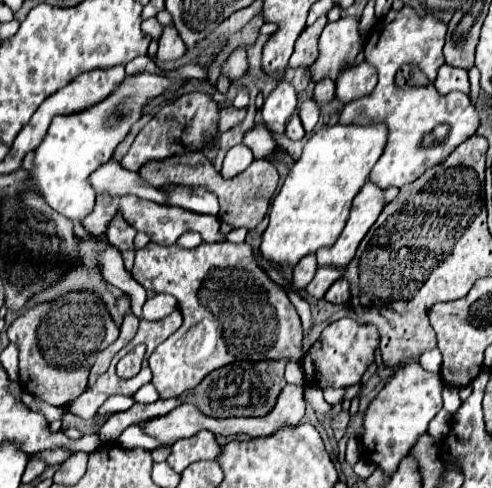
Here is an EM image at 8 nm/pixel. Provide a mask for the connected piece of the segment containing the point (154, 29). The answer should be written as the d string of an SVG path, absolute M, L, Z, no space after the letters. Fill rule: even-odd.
M152 17L152 19L146 19L146 21L142 23L142 29L144 29L144 33L148 33L152 39L160 39L162 25L156 21L156 17Z

